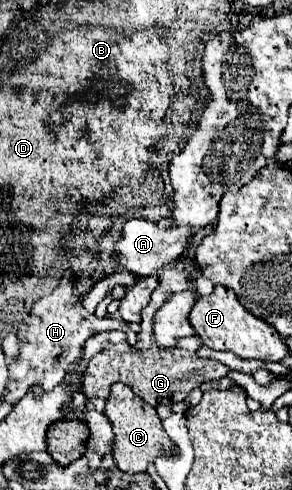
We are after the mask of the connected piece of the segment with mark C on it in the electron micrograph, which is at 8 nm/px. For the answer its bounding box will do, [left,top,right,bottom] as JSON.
[106,382,176,474]

